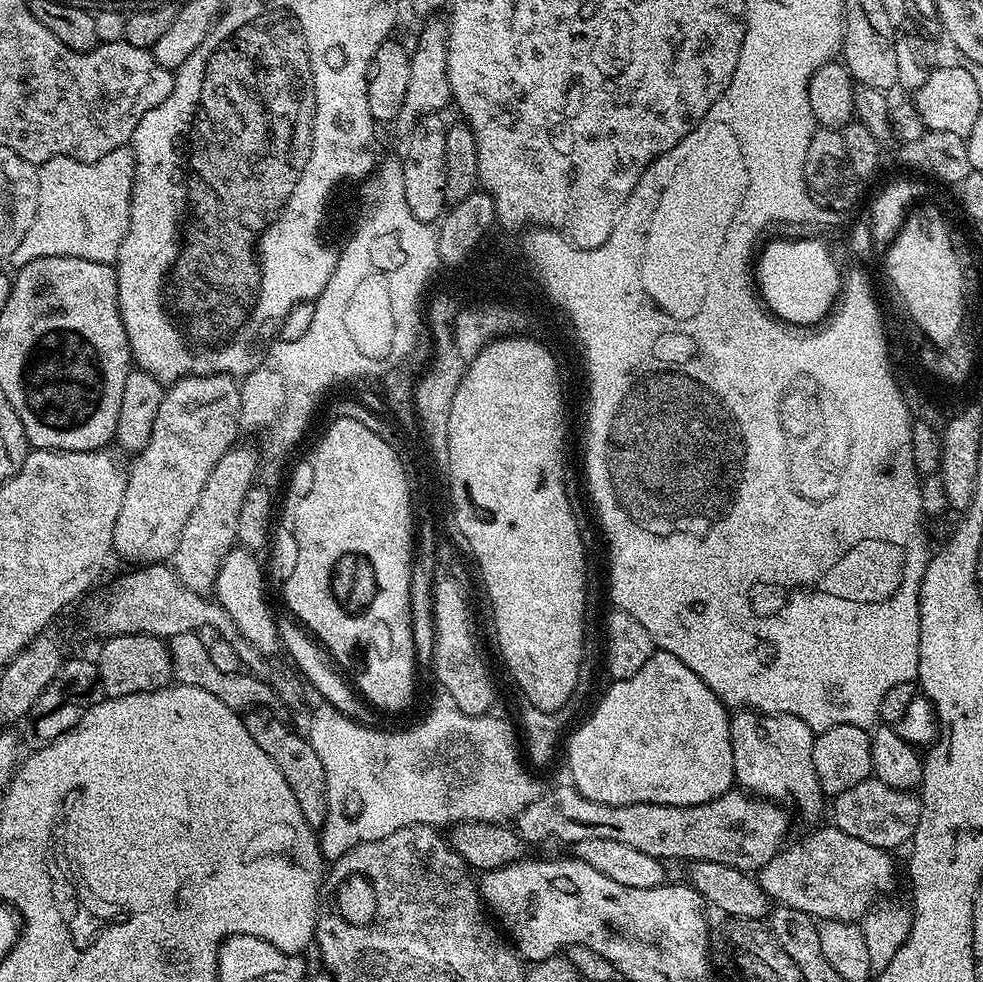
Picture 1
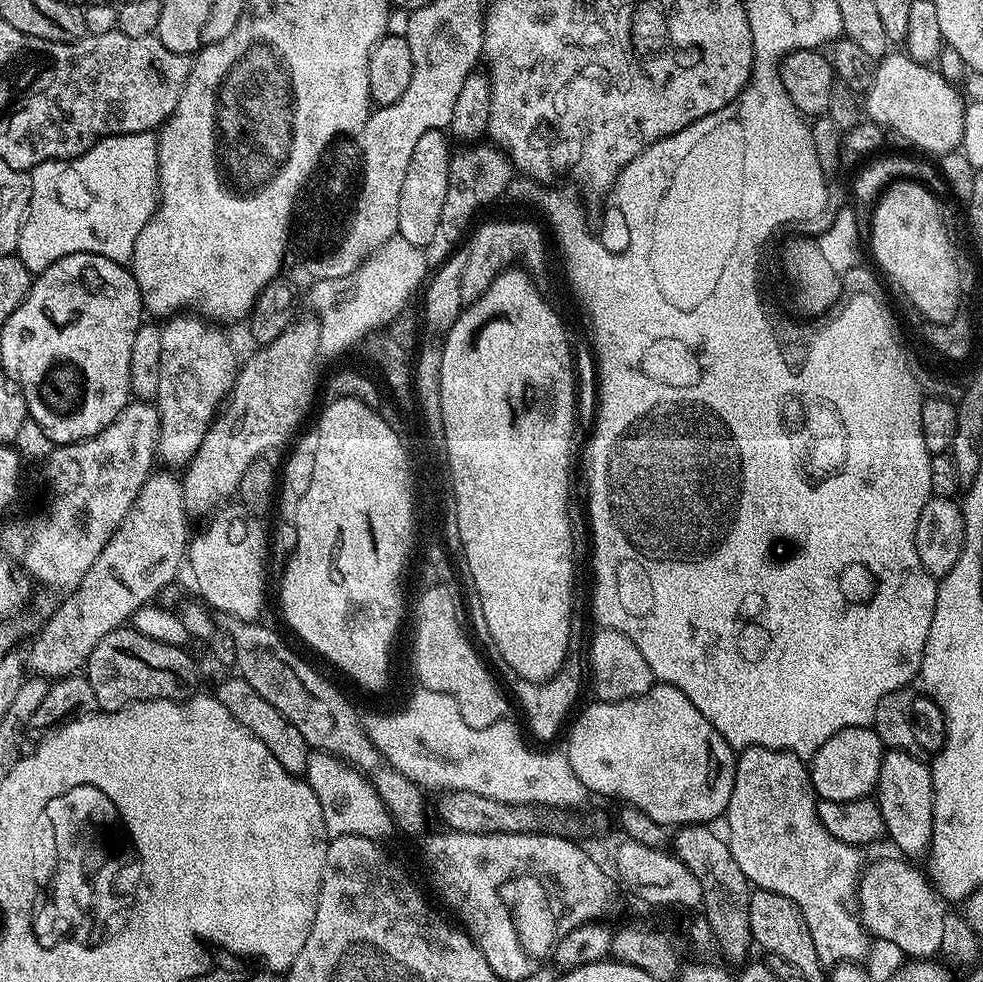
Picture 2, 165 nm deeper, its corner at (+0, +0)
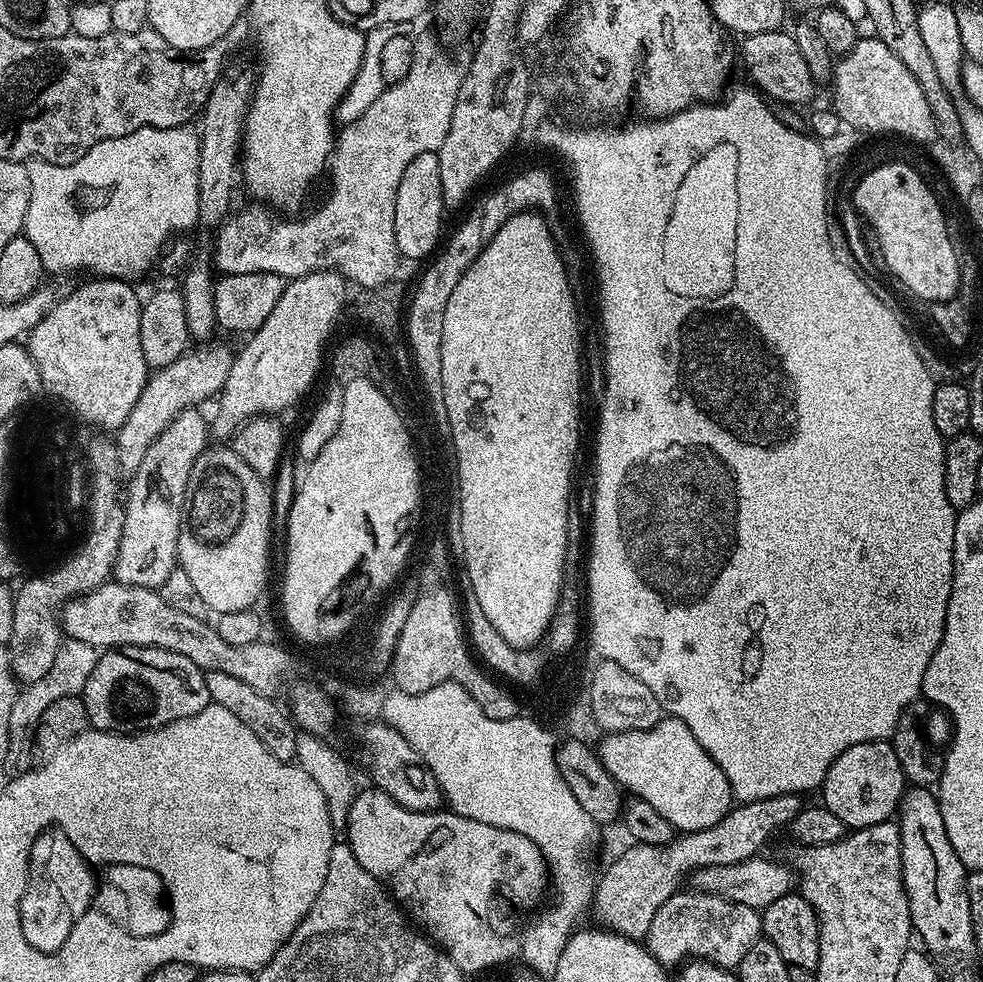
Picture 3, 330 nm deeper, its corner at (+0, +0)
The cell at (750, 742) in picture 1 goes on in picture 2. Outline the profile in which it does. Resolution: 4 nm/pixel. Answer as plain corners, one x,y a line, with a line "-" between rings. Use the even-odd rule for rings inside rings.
746,748
736,757
734,790
730,790
730,802
726,813
728,832
726,839
734,862
746,874
749,885
759,890
770,890
790,898
802,910
806,918
806,930
814,938
814,950
826,966
839,966
849,962
860,962
867,957
870,947
870,933
860,922
854,905
858,900
860,873
866,867
866,859
859,847
838,842
816,813
818,797
812,790
810,768
801,757
792,752
781,752
778,748

